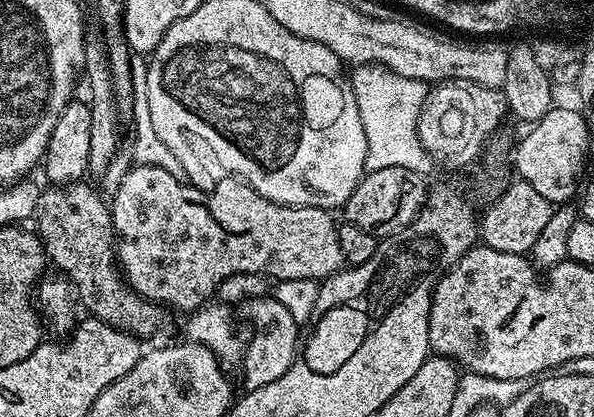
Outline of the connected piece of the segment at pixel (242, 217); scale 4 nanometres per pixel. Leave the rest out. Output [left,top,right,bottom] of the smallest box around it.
[109,163,344,313]

